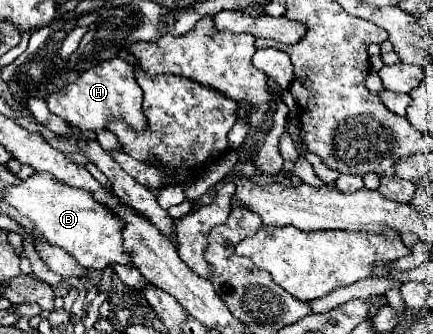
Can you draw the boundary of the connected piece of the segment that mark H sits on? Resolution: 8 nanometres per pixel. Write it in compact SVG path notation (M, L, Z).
M122 58L98 62L90 70L82 72L76 82L70 82L60 92L46 96L50 112L58 114L80 130L106 128L106 124L112 120L124 120L134 130L144 130L146 118L142 116L142 101L143 91L134 80L134 68Z

